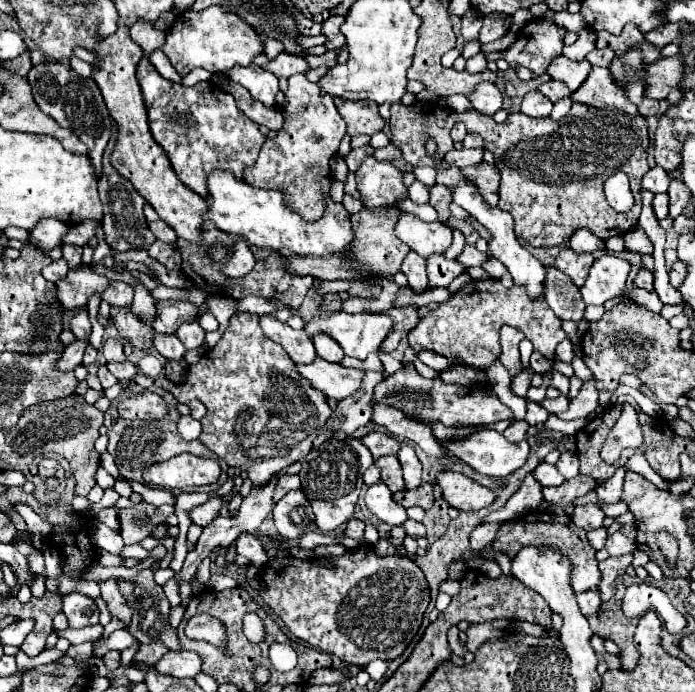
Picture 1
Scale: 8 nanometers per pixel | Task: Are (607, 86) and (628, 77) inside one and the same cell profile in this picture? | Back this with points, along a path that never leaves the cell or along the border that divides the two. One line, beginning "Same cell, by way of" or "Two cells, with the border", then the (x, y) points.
Two cells, with the border (609, 68), (615, 81), (618, 81), (618, 84), (623, 89), (626, 89), (630, 100), (639, 108), (640, 116)

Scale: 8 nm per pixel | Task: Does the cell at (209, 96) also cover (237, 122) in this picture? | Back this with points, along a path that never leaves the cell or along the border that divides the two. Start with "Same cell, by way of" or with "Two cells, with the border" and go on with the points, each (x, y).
Same cell, by way of (216, 118)

